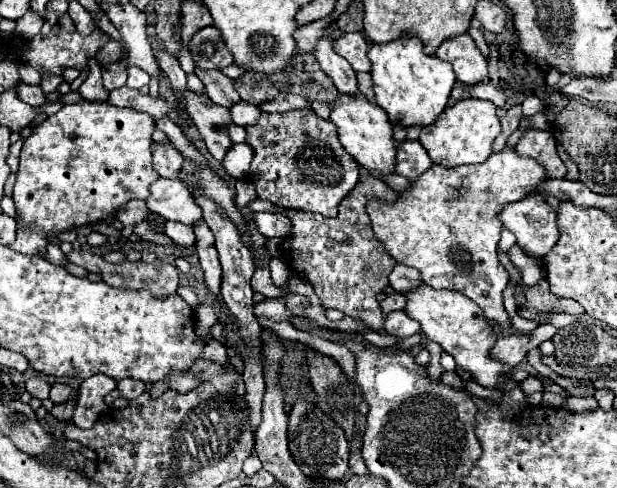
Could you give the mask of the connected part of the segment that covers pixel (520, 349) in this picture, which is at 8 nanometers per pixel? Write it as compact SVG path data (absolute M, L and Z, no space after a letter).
M538 325L532 333L500 337L490 353L494 359L500 359L508 365L518 365L520 361L524 361L524 357L530 349L540 347L540 343L552 339L554 333L556 333L554 325Z

